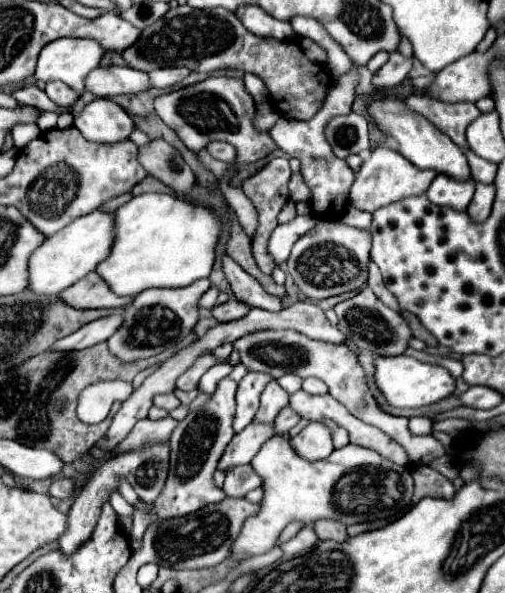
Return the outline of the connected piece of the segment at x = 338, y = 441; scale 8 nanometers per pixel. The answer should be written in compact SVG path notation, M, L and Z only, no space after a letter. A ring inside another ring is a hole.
M325 422L331 430L333 430L333 442L335 442L335 448L343 448L345 444L349 444L349 434L345 432L345 428L337 428L337 424L331 424L331 422Z

